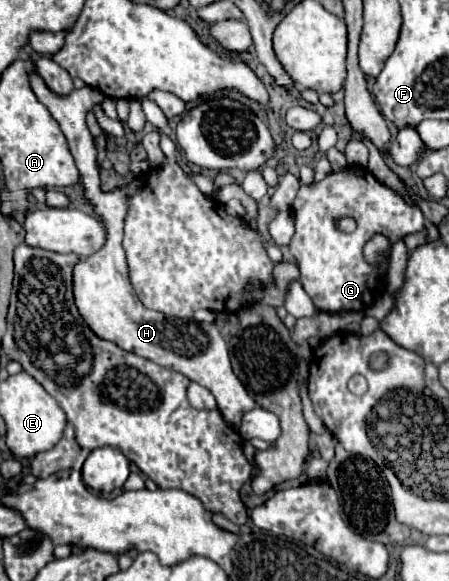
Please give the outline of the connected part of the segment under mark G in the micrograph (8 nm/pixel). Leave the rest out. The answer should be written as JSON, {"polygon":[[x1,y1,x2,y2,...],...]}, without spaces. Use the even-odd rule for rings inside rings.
{"polygon":[[346,167,340,173,330,173,322,183,318,185,302,185,294,203,292,203,292,213,296,221,296,233,290,241,290,253,294,255,298,267,300,267,300,283,304,291,310,295,314,305,322,311,364,311,374,303,380,277,382,277,382,287,384,287,384,271,388,269,390,257,386,257,382,263,372,265,364,259,364,245,376,235,382,233,388,237,390,247,404,239,408,233,416,233,424,229,424,215,418,205,408,203,400,193,394,189,382,185,368,169,364,167],[338,217,352,217,356,219,358,227,354,233,342,233,336,229,336,219]]}

